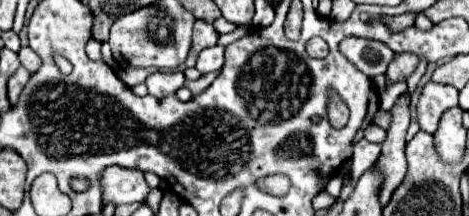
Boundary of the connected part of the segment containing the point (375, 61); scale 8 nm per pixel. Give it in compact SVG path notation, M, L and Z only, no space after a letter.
M346 36L340 42L340 50L368 78L386 74L388 64L396 56L396 52L392 52L384 42L372 38L358 38L358 36Z

